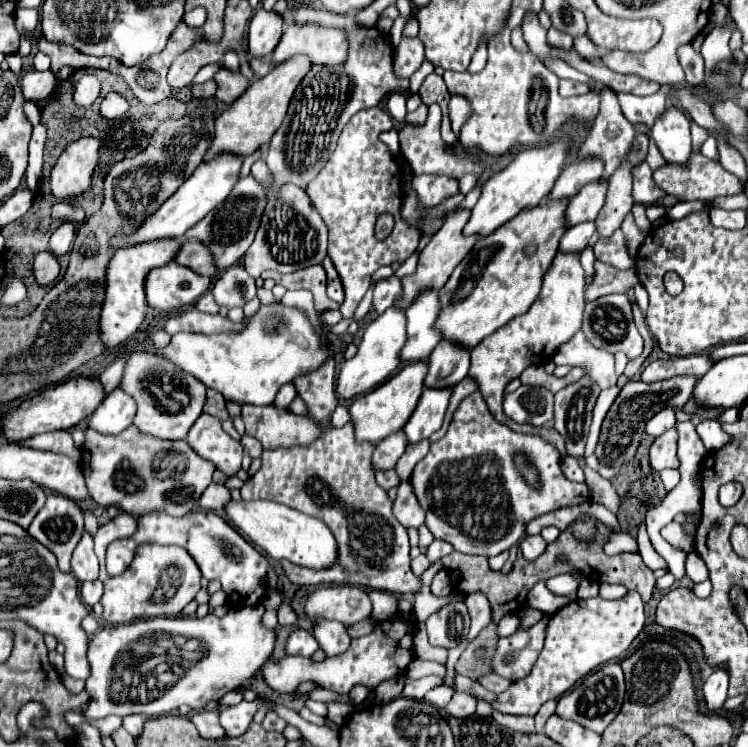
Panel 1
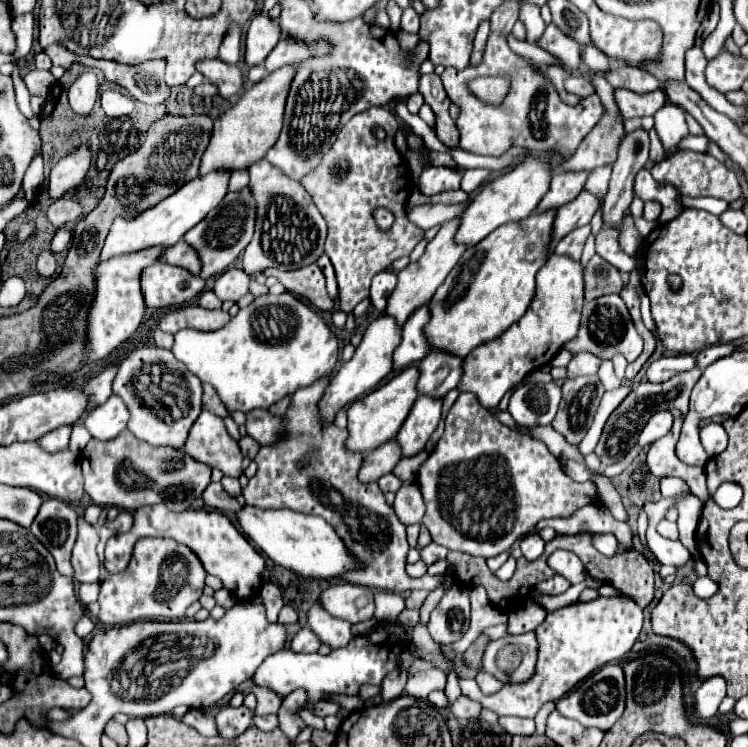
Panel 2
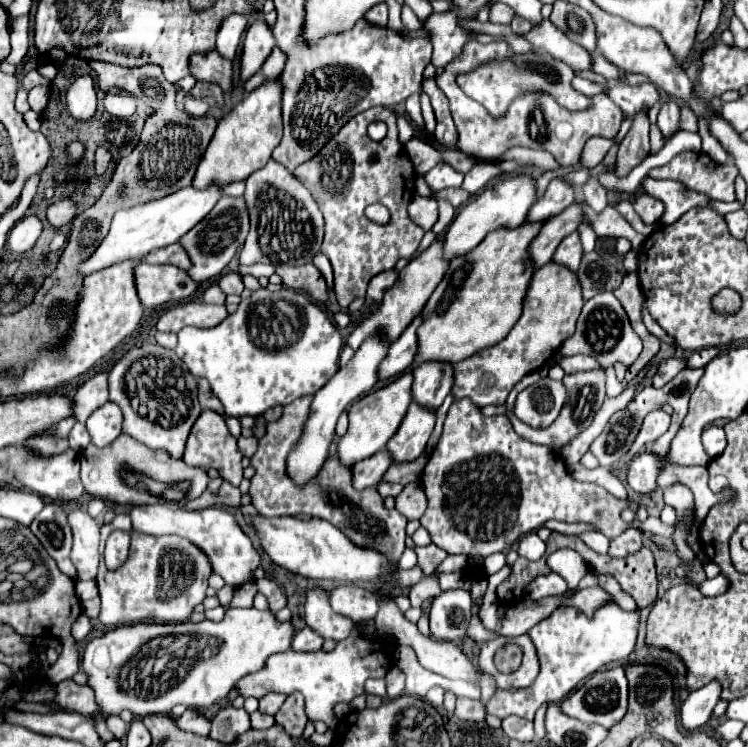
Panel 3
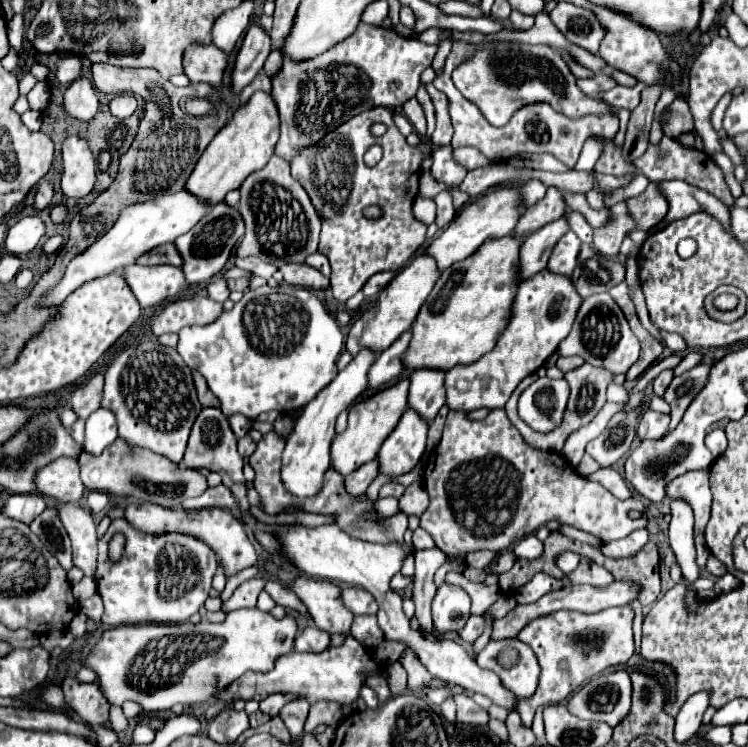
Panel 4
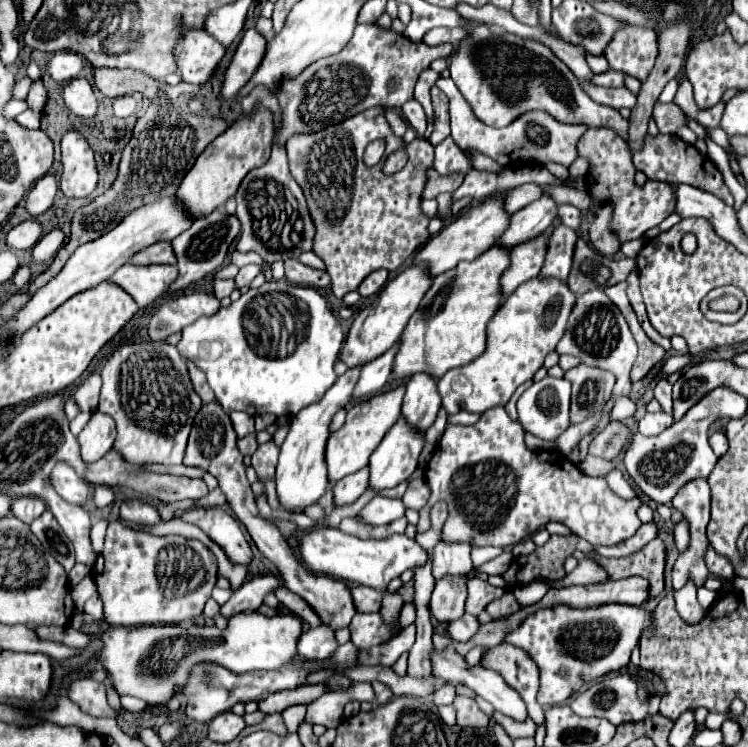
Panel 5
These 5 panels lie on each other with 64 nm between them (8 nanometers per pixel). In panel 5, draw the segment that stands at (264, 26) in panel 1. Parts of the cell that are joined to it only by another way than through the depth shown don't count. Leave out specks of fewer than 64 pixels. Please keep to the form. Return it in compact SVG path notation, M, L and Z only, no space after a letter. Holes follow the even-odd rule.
M250 28L244 32L242 42L226 70L222 98L234 98L240 92L240 88L248 84L248 80L254 76L256 68L260 68L264 60L266 44L268 40L256 28Z

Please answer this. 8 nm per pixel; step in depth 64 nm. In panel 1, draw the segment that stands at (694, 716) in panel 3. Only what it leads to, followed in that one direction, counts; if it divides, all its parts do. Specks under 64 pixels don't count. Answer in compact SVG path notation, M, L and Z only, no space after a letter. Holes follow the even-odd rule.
M714 668L714 672L704 682L704 698L710 712L722 708L728 698L728 672L724 672L724 668Z

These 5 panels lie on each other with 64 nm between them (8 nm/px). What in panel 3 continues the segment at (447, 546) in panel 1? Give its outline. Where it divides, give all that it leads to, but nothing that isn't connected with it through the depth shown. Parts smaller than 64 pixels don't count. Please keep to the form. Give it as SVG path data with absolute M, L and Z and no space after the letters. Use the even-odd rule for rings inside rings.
M430 544L430 546L424 546L424 548L416 548L416 554L418 554L418 564L420 568L424 570L424 576L430 576L434 574L436 566L448 556L442 548L438 548L436 544Z

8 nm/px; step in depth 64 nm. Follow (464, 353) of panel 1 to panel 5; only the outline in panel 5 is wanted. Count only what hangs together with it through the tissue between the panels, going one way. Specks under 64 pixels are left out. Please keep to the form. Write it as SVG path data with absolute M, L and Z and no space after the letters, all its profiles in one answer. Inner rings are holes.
M424 372L408 378L402 416L412 426L416 426L418 430L426 430L428 426L432 426L440 406L442 398L438 392L438 378L424 376Z

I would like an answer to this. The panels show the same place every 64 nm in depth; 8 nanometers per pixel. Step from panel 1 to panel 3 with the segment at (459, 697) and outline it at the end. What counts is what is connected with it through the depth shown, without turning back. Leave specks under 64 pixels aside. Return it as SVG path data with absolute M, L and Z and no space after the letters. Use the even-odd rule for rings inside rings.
M458 698L456 700L456 710L454 714L462 720L472 720L472 722L480 722L486 716L484 704L480 700L470 700L470 698Z

